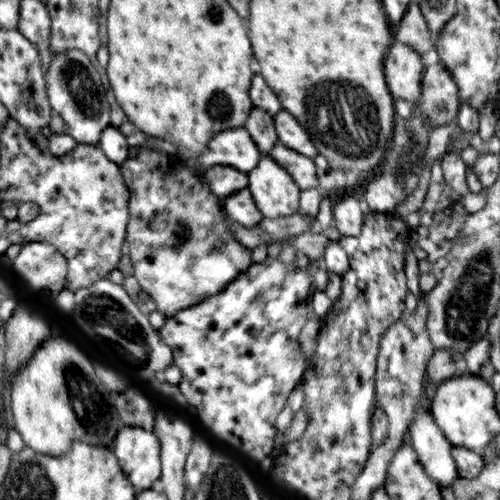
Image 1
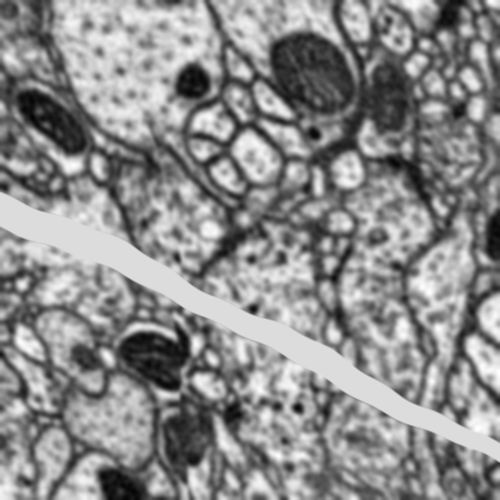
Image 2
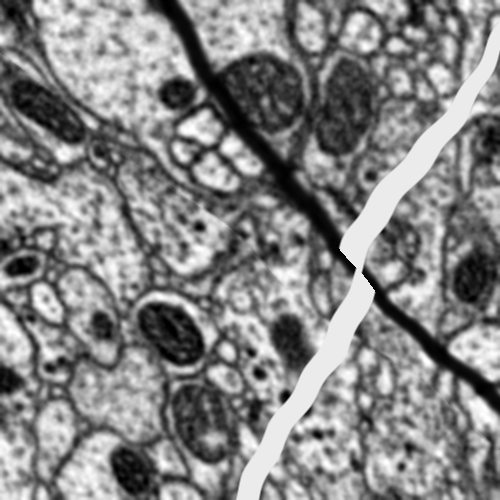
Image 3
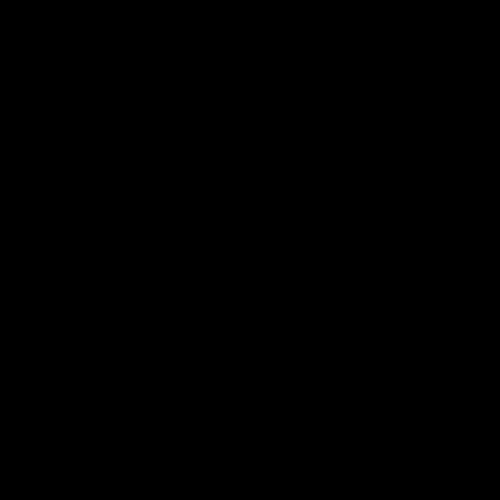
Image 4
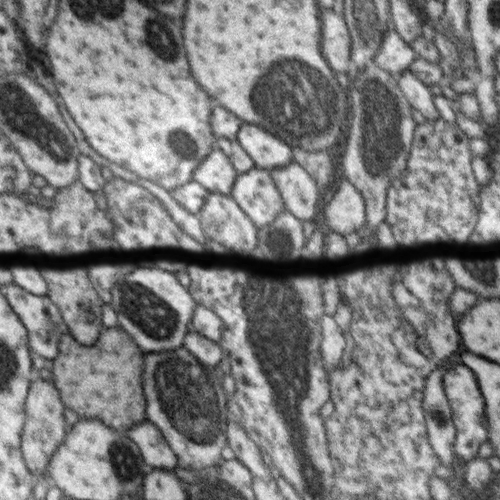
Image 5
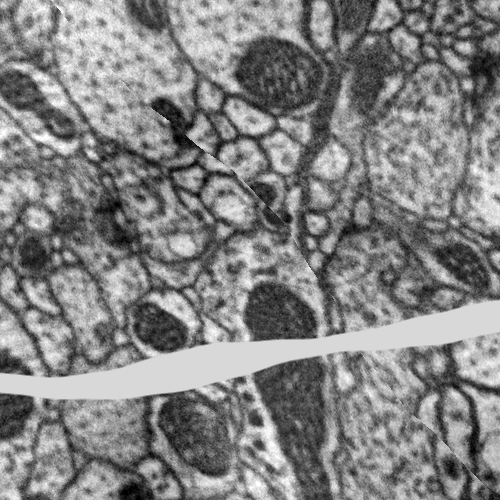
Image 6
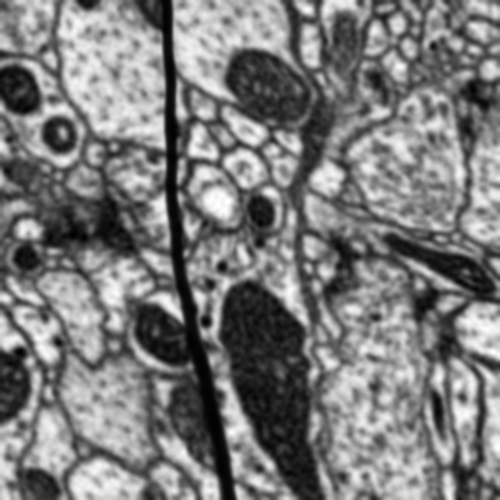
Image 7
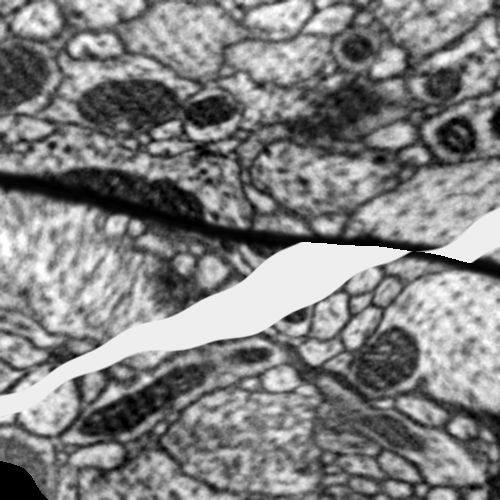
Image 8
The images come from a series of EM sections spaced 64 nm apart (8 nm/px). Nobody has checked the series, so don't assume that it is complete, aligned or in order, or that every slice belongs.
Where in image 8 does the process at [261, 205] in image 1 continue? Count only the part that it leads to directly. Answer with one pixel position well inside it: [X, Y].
[330, 317]

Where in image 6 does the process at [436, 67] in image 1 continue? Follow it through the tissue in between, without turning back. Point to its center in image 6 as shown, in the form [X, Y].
[387, 15]

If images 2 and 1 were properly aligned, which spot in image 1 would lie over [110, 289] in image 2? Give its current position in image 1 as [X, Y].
[103, 241]

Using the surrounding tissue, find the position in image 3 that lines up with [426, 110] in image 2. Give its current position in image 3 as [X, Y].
[385, 121]

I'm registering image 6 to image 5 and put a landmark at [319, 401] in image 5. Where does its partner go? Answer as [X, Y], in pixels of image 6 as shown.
[333, 447]

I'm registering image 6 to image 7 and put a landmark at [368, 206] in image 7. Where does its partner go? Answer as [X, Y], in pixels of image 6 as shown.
[372, 186]

